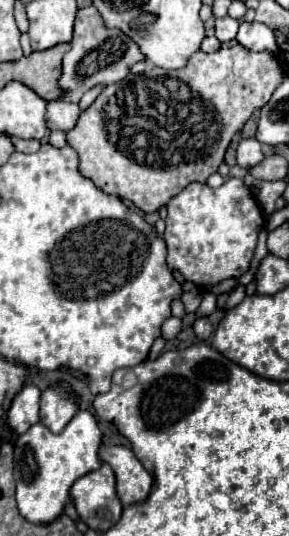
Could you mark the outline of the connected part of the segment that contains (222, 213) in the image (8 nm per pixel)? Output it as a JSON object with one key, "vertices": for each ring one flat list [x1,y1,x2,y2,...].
{"vertices":[[227,177,217,189,191,183,167,203,167,211,167,229,163,237,167,243,167,265,171,271,179,271,187,281,195,281,199,285,237,279,249,271,257,235,265,221,243,179]]}

